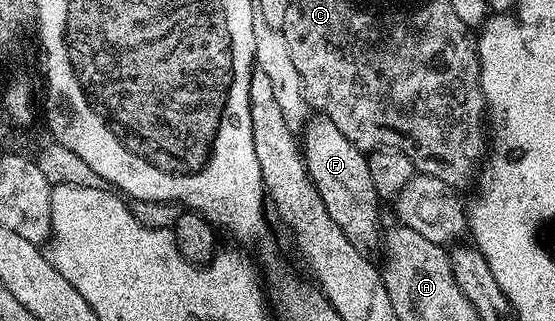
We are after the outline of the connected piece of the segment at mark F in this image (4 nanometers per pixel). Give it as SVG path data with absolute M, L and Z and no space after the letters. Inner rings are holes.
M321 113L307 118L304 123L305 135L301 136L300 145L302 155L306 158L306 168L310 174L310 180L316 185L320 197L324 201L324 209L340 230L356 249L370 253L379 246L380 227L378 231L378 202L380 196L370 172L369 158L326 115Z

